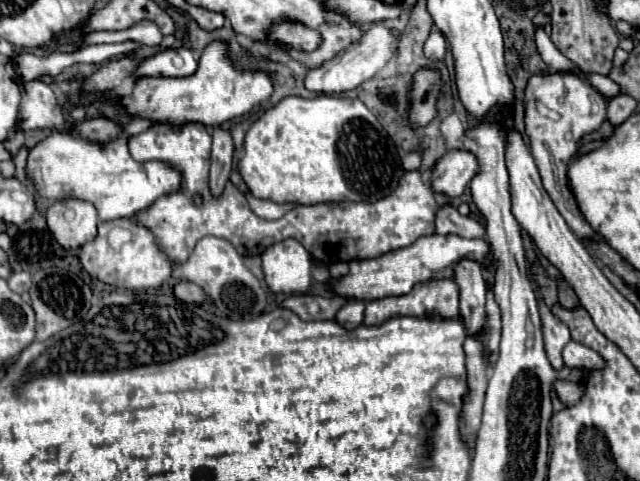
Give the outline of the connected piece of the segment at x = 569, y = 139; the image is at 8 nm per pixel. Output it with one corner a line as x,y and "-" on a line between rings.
535,73
525,87
525,127
527,127
531,153
537,161
543,179
543,187
553,199
557,211
563,215
563,219
579,239
585,237
597,239
599,235
583,219
569,191
565,171
569,161
575,157
579,149
577,141
585,133
597,129
605,117
607,117
605,99
591,85
587,85
581,77
573,73

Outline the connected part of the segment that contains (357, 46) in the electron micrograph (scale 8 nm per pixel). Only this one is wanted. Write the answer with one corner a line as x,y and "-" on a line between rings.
377,21
373,27
369,27
367,31
363,31
361,39
357,39
355,43
351,43
347,49
343,49
331,61
325,61
321,67
311,69
307,73
307,77
305,77
305,87
309,91
323,93
323,95
345,93
345,91
351,91
351,89
359,87
363,81
367,81
375,73
379,73
393,55
397,55
397,49
393,49
393,41
395,39
399,39
399,37
393,35
393,29
387,23

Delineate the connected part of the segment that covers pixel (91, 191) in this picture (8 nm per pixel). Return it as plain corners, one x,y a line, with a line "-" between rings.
133,119
129,121
123,131
109,141
91,141
91,139
83,139
83,137
75,137
69,133
51,133
47,139
43,139
39,145
35,145
29,151
27,157
27,179
33,181
37,193
45,199
67,199
67,197
75,197
75,199
83,199
95,205
97,215
101,221
111,221
111,219
135,219
135,215
139,211
149,209
159,197
165,195
173,195
177,191
181,191
183,187
183,175
181,171
177,171
175,167
171,167
169,163
163,161
147,161
147,163
139,163
129,155
127,149
127,139
131,135
135,135
137,131
145,131
147,127
151,127
153,123
147,119

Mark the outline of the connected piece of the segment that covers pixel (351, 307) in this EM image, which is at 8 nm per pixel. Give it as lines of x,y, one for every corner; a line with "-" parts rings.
347,301
339,309
335,321
341,323
345,329
355,329
355,327
359,327
363,323
363,311
365,311
363,301

